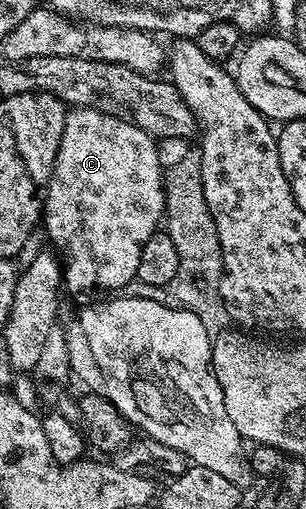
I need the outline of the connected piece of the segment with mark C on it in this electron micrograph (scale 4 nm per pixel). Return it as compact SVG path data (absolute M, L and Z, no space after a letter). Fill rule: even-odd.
M78 106L67 111L64 134L60 140L60 150L56 154L56 162L46 195L46 204L42 207L40 221L41 227L44 229L45 239L50 244L51 242L55 244L53 247L57 249L64 261L65 291L78 292L81 288L115 288L114 290L121 290L126 284L134 282L140 266L140 250L144 250L144 242L148 242L148 238L152 238L152 234L159 231L164 220L165 210L166 185L162 182L162 167L160 166L155 137L149 136L131 120L122 120L119 116L107 110L99 110L93 106Z

